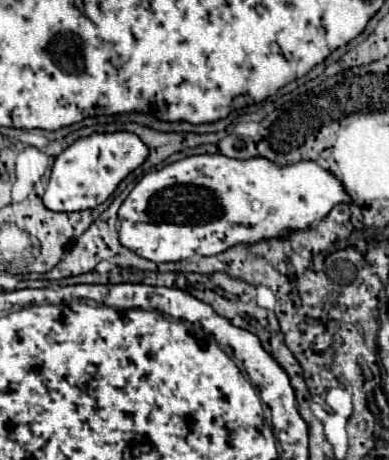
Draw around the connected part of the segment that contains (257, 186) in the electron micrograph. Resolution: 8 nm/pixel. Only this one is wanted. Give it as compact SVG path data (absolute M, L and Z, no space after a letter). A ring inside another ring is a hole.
M220 154L188 156L146 174L118 210L118 240L124 248L152 262L178 262L192 256L214 256L234 244L252 244L272 236L284 236L294 228L308 228L320 222L332 206L350 202L342 184L334 174L316 162L296 162L292 166L276 166L266 158L234 160Z

